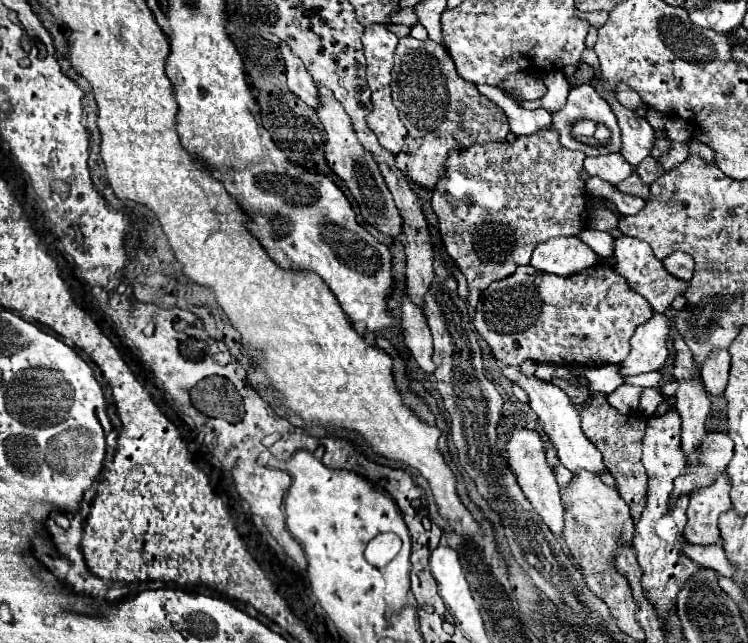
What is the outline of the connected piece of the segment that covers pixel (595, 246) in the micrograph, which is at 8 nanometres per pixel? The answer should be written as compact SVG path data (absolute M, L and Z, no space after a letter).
M584 230L580 238L600 256L600 258L610 258L612 248L614 248L614 236L610 232L600 232L600 230Z

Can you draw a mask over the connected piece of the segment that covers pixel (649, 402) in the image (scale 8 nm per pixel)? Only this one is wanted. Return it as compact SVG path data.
M644 388L640 394L640 410L648 416L652 416L662 402L674 402L674 398L664 396L658 388Z

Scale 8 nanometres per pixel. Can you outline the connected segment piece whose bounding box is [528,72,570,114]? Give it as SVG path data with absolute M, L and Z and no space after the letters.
M562 72L546 74L546 88L548 88L546 96L528 102L530 110L534 110L534 108L546 108L550 114L562 110L566 98L568 98L568 90L570 90L570 84L566 82L564 74Z

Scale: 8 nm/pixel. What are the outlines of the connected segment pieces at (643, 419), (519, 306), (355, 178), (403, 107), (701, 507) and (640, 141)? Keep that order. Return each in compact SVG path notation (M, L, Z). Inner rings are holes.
M600 392L592 394L590 404L576 406L576 410L582 418L584 436L602 452L604 464L610 470L610 474L614 476L622 500L632 510L632 520L638 522L640 514L642 514L642 508L646 506L644 490L646 490L648 476L644 474L644 466L640 462L640 456L642 456L642 438L644 438L646 428L648 428L648 416L644 416L640 410L630 412L630 414L624 416L614 406L610 406L606 398L608 398L608 394L600 394Z
M600 262L572 276L554 276L534 266L518 266L518 270L502 280L492 282L476 306L474 326L492 348L492 356L500 362L520 366L526 358L534 362L552 362L556 366L604 366L620 364L630 354L630 338L644 320L652 316L652 306L636 294L628 280L608 262Z
M326 86L318 88L318 102L320 102L320 106L316 108L316 112L318 112L318 118L320 118L326 134L328 134L324 154L326 154L330 168L346 182L346 186L354 194L356 202L360 204L362 218L366 222L370 222L372 226L376 226L380 232L396 236L402 230L402 216L394 204L394 198L384 182L384 176L380 174L380 168L374 160L374 156L368 150L364 150L364 146L358 142L352 122L350 122L348 114L344 112L344 106L334 98L330 88L326 88Z
M412 36L400 38L392 68L392 98L408 130L404 148L396 156L396 166L416 184L430 190L444 174L444 160L452 148L504 140L510 132L506 112L480 94L476 84L460 78L450 54L430 38L424 42Z
M722 472L708 486L696 488L690 494L688 506L688 524L684 528L684 536L690 544L716 544L720 538L718 516L732 508L730 502L730 476Z
M604 96L608 102L612 102L618 122L620 122L620 130L622 130L622 150L620 154L624 154L624 158L628 158L628 162L632 166L638 166L654 148L656 142L656 130L648 124L646 118L638 116L632 110L626 110L616 96Z

